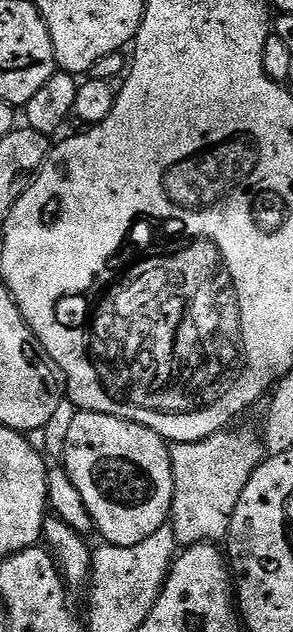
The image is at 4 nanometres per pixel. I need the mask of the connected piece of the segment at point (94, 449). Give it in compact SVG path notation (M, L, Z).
M90 410L74 413L65 434L65 462L63 468L69 474L71 484L79 488L79 496L87 506L96 533L102 534L111 546L130 546L147 540L151 532L160 530L170 521L172 508L172 462L170 447L164 438L151 428L126 418L116 418L110 414L96 414Z

